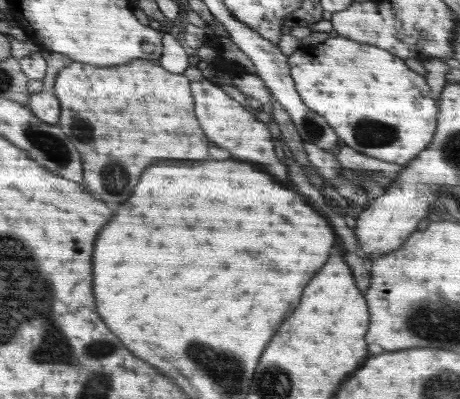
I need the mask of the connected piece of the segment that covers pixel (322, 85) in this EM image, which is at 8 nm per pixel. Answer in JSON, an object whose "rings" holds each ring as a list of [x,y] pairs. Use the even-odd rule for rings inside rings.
{"rings":[[[337,36],[329,37],[319,43],[320,47],[306,47],[306,51],[299,49],[287,57],[291,66],[291,76],[295,80],[303,102],[312,111],[328,119],[328,125],[340,133],[340,140],[345,145],[382,161],[407,164],[416,155],[424,151],[432,141],[438,129],[438,105],[430,95],[430,87],[424,77],[414,73],[406,67],[406,63],[374,45],[364,45],[364,42],[352,41],[352,38]]]}

